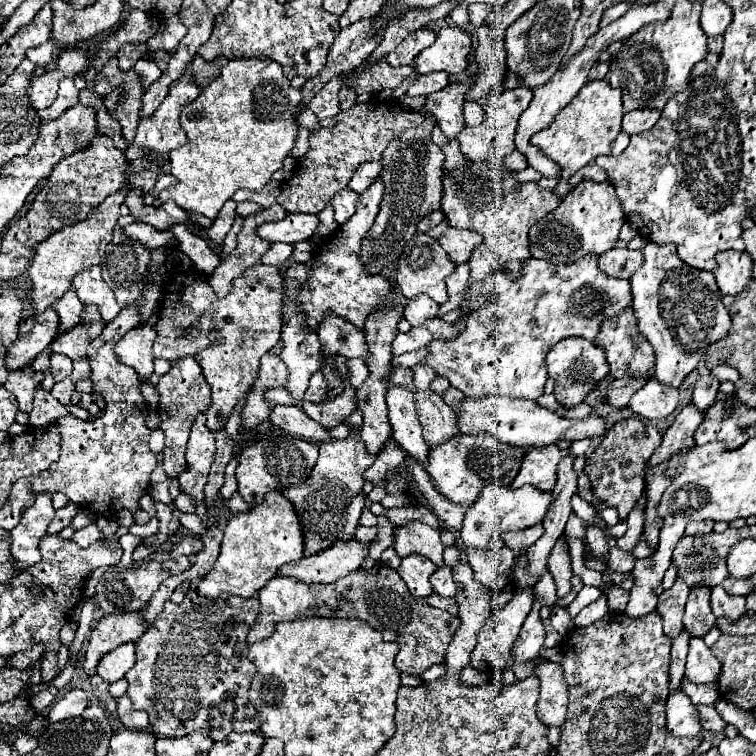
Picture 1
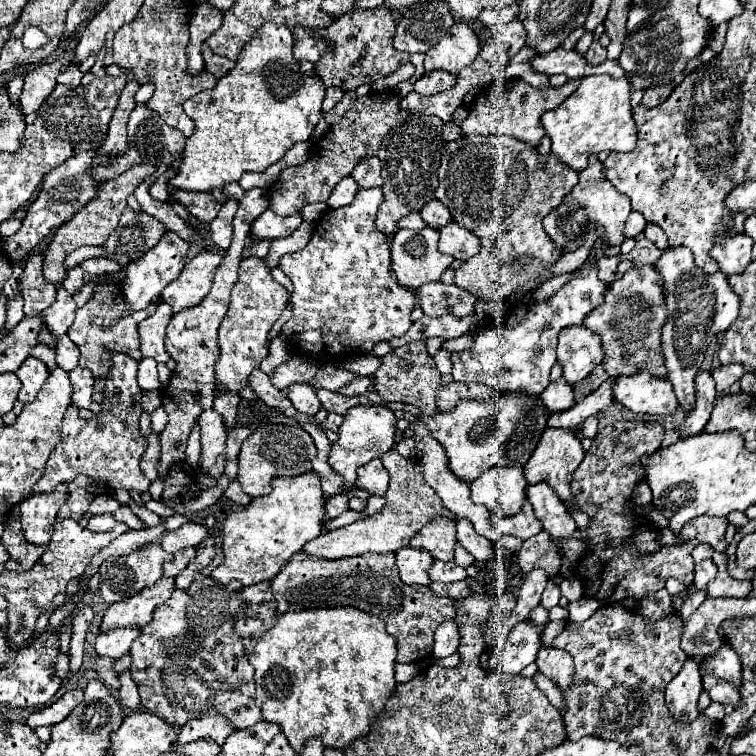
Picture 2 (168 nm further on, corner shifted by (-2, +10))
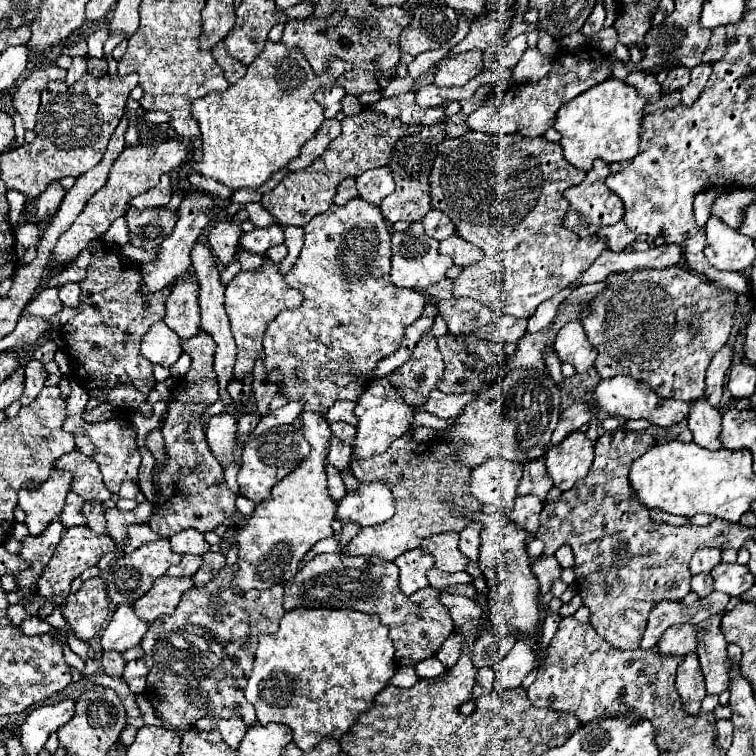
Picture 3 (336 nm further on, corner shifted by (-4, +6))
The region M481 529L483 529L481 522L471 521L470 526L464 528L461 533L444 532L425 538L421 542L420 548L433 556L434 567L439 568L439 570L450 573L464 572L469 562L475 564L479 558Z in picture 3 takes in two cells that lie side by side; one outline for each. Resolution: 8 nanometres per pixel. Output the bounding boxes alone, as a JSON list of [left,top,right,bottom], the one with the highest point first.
[[458,521,483,564],[420,532,470,573]]

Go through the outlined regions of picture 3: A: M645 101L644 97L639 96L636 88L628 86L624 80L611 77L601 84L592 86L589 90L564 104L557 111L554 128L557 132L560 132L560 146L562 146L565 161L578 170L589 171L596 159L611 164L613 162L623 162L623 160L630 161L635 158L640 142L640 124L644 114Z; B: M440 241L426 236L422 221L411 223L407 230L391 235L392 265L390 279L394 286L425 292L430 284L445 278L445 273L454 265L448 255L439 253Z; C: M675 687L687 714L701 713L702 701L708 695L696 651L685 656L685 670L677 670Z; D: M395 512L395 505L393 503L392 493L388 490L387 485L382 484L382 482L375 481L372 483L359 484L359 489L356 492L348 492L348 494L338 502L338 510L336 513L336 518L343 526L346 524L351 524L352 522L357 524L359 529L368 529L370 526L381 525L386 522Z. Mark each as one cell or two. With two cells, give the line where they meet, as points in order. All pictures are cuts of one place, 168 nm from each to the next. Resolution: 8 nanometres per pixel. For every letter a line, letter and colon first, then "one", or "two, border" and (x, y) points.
A: one
B: one
C: one
D: one

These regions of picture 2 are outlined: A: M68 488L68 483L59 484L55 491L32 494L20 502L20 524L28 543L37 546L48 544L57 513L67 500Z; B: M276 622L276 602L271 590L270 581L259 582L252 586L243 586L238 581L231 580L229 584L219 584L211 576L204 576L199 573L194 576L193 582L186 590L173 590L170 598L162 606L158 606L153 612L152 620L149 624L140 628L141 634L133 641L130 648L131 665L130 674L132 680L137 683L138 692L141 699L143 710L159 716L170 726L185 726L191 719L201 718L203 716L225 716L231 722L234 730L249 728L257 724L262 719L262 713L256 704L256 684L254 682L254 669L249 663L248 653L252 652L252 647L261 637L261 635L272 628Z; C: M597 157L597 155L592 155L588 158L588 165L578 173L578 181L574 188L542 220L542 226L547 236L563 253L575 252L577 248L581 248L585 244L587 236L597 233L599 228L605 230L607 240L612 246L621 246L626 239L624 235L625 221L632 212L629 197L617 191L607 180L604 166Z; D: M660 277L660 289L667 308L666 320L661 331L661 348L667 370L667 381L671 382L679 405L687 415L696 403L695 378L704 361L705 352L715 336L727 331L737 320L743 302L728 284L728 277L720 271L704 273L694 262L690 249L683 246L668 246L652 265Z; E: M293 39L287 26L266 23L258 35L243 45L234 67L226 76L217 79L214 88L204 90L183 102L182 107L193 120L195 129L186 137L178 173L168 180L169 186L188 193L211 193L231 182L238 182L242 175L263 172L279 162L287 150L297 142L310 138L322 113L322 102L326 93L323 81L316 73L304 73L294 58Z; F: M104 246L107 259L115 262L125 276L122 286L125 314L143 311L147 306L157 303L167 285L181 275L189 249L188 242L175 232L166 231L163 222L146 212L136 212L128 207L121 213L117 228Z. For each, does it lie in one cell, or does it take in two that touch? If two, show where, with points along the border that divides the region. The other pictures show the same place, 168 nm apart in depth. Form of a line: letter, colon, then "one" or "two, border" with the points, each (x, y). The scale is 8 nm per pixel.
A: one
B: one
C: one
D: one
E: one
F: two, border (166, 231), (154, 246), (123, 270)

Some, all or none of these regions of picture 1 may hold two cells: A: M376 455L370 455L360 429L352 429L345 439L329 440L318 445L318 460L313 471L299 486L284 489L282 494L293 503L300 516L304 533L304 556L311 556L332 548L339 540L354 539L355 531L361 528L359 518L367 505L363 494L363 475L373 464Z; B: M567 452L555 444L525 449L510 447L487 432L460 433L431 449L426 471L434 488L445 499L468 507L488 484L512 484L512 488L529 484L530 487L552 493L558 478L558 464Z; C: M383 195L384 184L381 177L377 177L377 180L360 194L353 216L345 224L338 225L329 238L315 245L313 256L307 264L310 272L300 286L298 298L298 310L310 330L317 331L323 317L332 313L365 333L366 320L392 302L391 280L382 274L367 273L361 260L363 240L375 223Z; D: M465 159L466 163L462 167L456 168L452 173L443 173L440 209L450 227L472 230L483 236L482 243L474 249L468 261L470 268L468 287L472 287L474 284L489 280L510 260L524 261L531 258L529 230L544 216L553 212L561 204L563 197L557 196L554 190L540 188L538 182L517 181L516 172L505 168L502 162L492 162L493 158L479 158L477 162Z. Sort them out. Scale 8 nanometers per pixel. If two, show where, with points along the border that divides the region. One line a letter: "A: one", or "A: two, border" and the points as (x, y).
A: one
B: two, border (526, 449), (520, 466), (512, 483)
C: one
D: one

